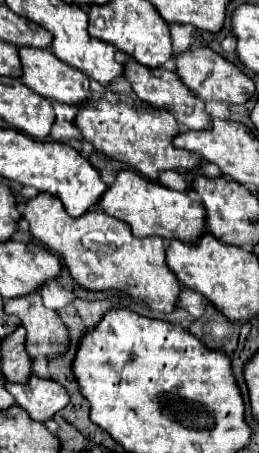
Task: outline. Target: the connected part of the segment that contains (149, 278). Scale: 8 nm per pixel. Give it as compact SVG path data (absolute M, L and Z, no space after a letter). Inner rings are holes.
M40 194L38 198L28 200L26 208L24 208L24 220L30 224L30 232L36 240L40 240L42 244L46 244L54 254L58 254L64 262L64 266L70 270L72 278L94 292L102 292L102 290L116 290L116 292L124 292L130 294L132 298L142 300L148 308L152 310L160 310L160 312L172 312L182 284L178 282L176 274L166 266L166 242L158 236L150 236L150 238L140 238L140 250L138 250L138 272L136 272L136 262L126 264L128 256L136 256L136 248L132 246L124 246L124 242L128 238L136 240L134 236L130 236L130 228L128 224L110 218L108 214L96 210L96 212L86 212L80 218L72 218L68 216L68 212L64 210L64 206L60 204L60 200L52 194ZM86 234L104 234L104 242L114 246L108 248L104 244L94 244L94 248L86 248L82 244Z

